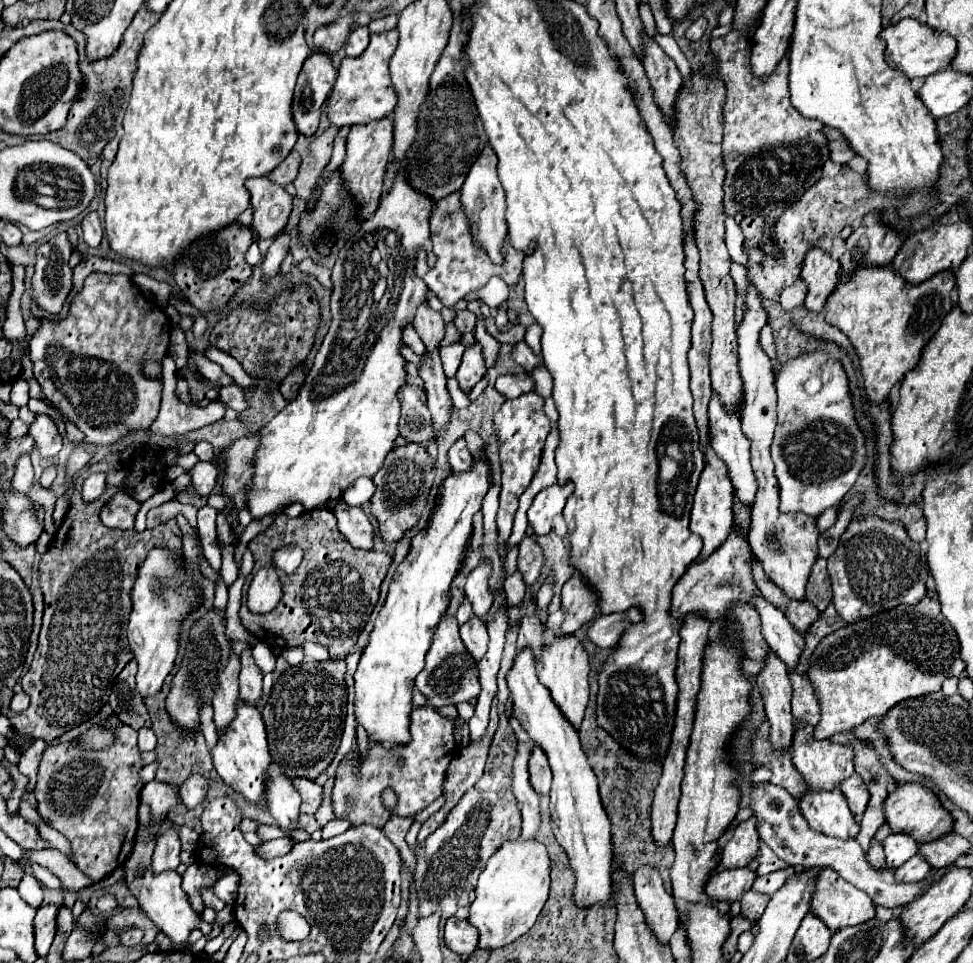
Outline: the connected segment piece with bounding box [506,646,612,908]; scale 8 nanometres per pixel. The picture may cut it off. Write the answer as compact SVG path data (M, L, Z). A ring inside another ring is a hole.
M526 646L522 648L512 668L506 676L512 700L514 700L514 714L520 720L522 728L530 734L530 738L544 748L550 768L554 774L552 790L550 790L550 814L552 814L552 830L556 840L566 850L570 858L570 866L576 874L576 890L574 898L578 906L590 908L592 904L608 902L610 898L610 862L612 862L612 844L610 844L610 820L602 808L600 794L598 794L598 780L592 772L586 754L582 752L578 730L560 714L556 702L552 702L552 694L548 688L538 682L536 676L536 660L532 650Z

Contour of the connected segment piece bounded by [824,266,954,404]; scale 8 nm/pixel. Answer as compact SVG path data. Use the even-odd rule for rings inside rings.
M890 266L860 268L850 280L838 282L824 308L826 322L844 332L854 346L870 404L886 402L892 386L918 366L922 348L952 310L952 288L954 272L940 272L928 282L910 286Z

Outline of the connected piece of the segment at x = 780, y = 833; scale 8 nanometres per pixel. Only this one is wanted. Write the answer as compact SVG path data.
M772 782L754 784L752 792L750 792L750 808L754 810L754 818L756 818L756 826L758 826L758 834L760 834L762 842L766 842L778 858L782 858L786 864L790 864L794 868L830 866L830 868L838 870L838 874L844 880L848 880L856 888L864 890L872 898L874 904L886 906L886 908L896 908L896 906L904 906L904 904L912 902L922 888L920 882L898 884L894 880L894 870L874 870L866 862L864 850L856 840L844 842L844 840L836 840L826 834L814 832L808 826L806 818L800 814L800 806L794 800L794 796L782 786L776 786Z

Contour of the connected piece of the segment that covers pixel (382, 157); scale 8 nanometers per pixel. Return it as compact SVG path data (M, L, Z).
M384 118L384 120L376 120L370 124L356 124L350 128L348 138L346 138L346 160L340 166L342 176L348 184L350 194L358 200L358 204L362 206L360 218L368 218L376 212L380 196L382 196L382 182L384 182L384 174L386 174L386 166L390 162L390 152L392 152L392 144L394 144L394 122L392 118Z

